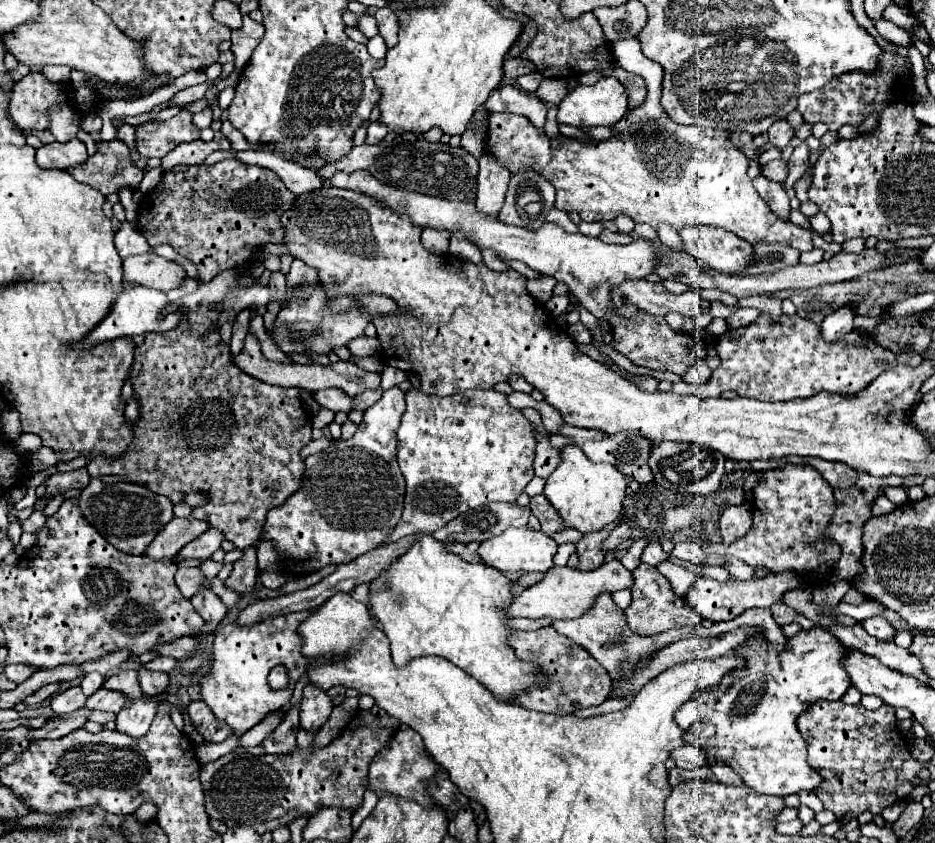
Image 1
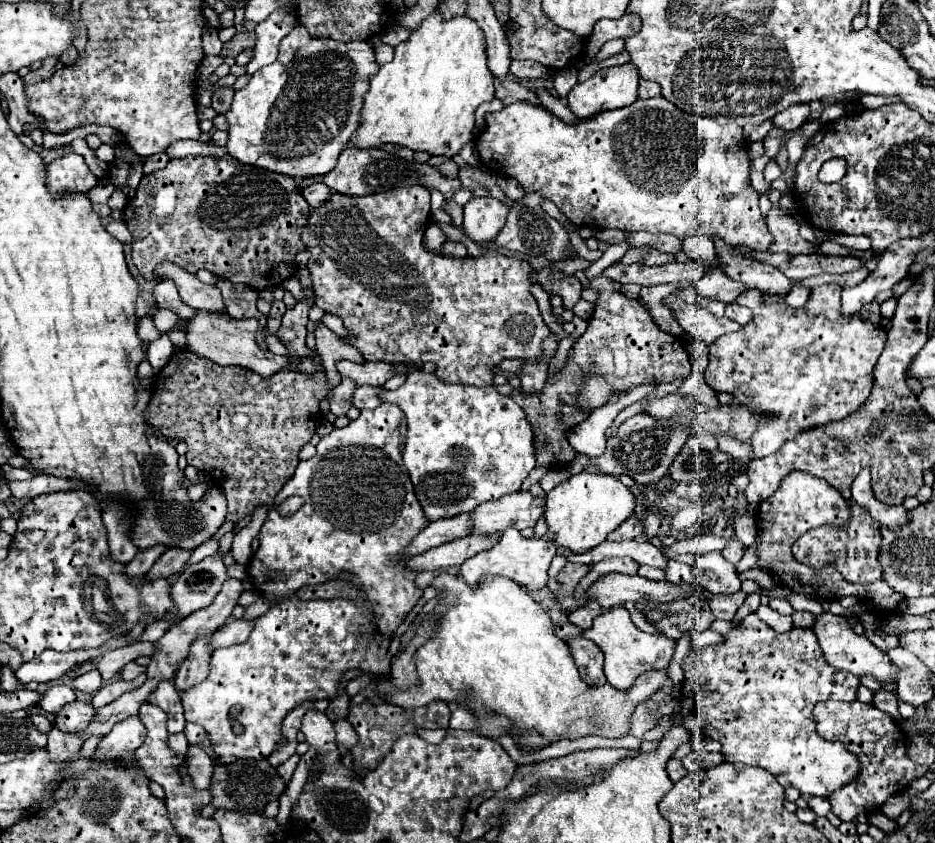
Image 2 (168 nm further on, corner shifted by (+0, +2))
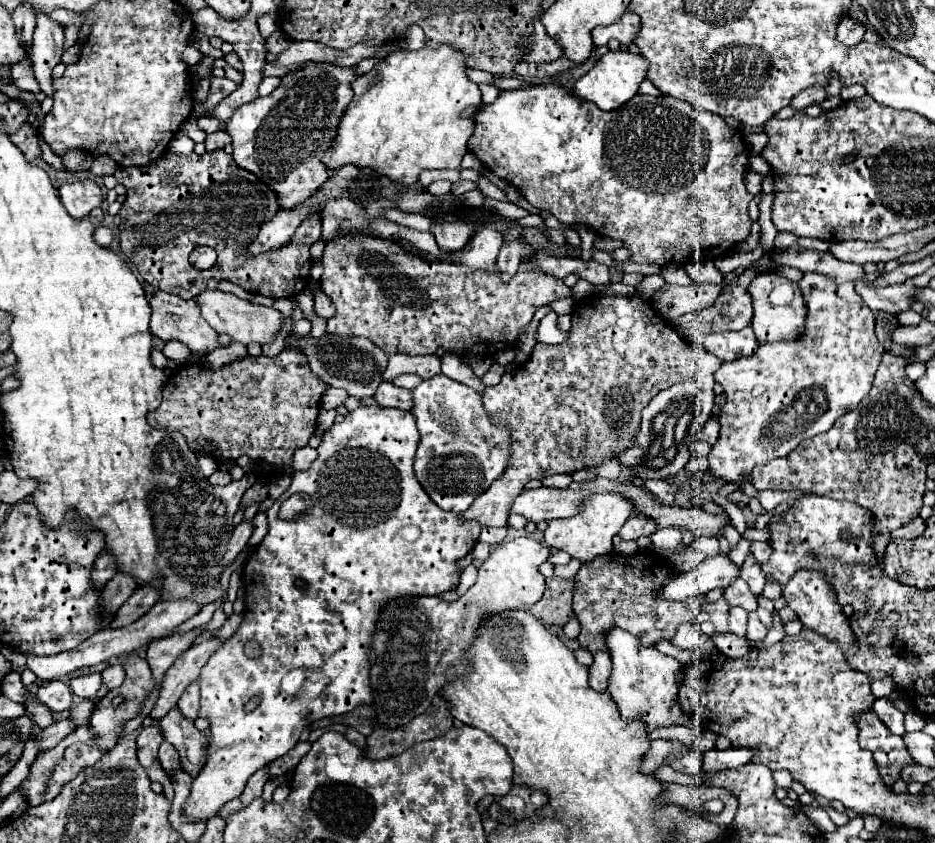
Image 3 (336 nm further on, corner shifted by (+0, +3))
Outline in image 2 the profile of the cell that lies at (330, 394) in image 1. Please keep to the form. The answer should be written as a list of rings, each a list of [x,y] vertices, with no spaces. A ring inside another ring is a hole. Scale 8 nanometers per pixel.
[[[357,387],[353,395],[353,405],[357,409],[377,409],[383,403],[379,387]]]

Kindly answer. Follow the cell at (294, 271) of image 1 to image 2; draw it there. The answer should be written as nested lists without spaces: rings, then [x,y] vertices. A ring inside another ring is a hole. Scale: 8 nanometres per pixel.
[[[305,289],[307,299],[297,303],[295,309],[289,309],[283,315],[281,329],[277,331],[277,339],[287,347],[287,359],[289,365],[283,367],[277,375],[265,379],[257,373],[245,371],[241,367],[221,367],[213,361],[199,357],[197,353],[189,349],[177,349],[177,353],[171,357],[171,361],[165,365],[165,369],[159,371],[153,397],[145,409],[147,423],[155,429],[159,429],[161,435],[167,439],[181,439],[189,445],[187,451],[187,463],[193,465],[199,471],[207,471],[211,475],[211,483],[219,485],[225,491],[229,513],[227,521],[241,521],[243,517],[253,515],[257,505],[271,505],[275,495],[281,491],[281,487],[291,479],[295,473],[295,467],[299,463],[297,453],[299,449],[309,443],[309,439],[315,433],[315,425],[319,421],[319,403],[329,391],[329,379],[321,367],[321,355],[317,351],[309,349],[305,345],[307,337],[307,313],[313,305],[311,291]],[[303,359],[315,359],[319,365],[313,375],[307,375],[295,367]]]

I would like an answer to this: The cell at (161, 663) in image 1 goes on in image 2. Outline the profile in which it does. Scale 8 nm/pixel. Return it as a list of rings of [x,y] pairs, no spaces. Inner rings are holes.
[[[127,663],[123,669],[121,669],[121,679],[125,679],[125,681],[131,681],[131,679],[135,679],[137,675],[141,675],[141,673],[145,673],[147,669],[145,667],[141,667],[141,665],[137,665],[137,663]]]

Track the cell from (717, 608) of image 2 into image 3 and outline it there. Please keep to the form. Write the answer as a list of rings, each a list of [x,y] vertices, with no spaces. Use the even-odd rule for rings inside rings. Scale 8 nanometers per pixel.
[[[731,608],[729,610],[729,632],[737,636],[745,636],[745,630],[747,630],[747,610]]]

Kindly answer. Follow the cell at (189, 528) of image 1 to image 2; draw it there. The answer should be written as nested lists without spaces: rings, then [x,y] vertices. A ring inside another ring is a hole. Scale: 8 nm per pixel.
[[[151,547],[151,549],[147,549],[147,551],[139,551],[139,553],[135,555],[135,559],[125,565],[123,573],[125,573],[127,577],[143,577],[143,575],[151,569],[151,565],[155,563],[155,559],[157,559],[163,551],[165,551],[165,547]]]

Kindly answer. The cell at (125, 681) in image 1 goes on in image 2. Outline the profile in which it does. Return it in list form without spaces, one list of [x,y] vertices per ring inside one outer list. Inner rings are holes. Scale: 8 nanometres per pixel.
[[[139,675],[139,677],[133,679],[133,681],[121,681],[121,679],[117,679],[117,681],[109,681],[107,685],[103,685],[103,687],[95,693],[95,697],[93,697],[93,701],[91,701],[93,707],[99,709],[99,707],[103,707],[103,705],[115,701],[115,699],[121,697],[123,693],[141,687],[141,685],[143,685],[143,679],[145,679],[145,675]]]

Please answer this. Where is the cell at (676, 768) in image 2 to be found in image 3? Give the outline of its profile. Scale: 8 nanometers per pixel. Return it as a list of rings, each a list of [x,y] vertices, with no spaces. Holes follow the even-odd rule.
[[[687,748],[685,754],[681,754],[681,758],[675,758],[675,762],[671,762],[673,770],[689,776],[701,772],[701,766],[703,766],[703,754],[695,748]]]

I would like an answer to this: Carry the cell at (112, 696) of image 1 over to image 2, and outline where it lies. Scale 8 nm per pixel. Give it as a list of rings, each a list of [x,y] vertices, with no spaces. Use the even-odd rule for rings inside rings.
[[[73,701],[73,703],[69,703],[67,707],[63,707],[55,715],[53,725],[59,731],[63,731],[63,733],[79,733],[79,731],[83,731],[91,723],[93,713],[95,713],[95,707],[91,703]]]

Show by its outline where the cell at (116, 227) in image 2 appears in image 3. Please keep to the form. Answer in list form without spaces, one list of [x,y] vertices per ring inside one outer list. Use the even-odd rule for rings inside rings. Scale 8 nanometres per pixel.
[[[99,226],[95,230],[95,242],[101,242],[103,246],[109,246],[113,242],[113,238],[115,238],[115,232],[111,228],[107,228],[107,226]]]

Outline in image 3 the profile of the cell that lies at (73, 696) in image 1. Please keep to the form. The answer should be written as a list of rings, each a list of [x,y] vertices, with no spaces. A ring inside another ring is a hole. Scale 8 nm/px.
[[[55,680],[55,682],[47,682],[39,688],[37,700],[43,702],[51,712],[63,712],[63,710],[71,708],[73,694],[63,680]]]

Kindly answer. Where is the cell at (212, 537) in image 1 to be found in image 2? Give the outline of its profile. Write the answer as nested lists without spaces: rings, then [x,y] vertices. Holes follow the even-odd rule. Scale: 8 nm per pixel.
[[[167,549],[157,561],[155,565],[149,569],[149,573],[145,575],[145,579],[153,581],[153,579],[167,579],[175,573],[181,571],[181,567],[187,563],[191,551],[183,551],[183,549]]]

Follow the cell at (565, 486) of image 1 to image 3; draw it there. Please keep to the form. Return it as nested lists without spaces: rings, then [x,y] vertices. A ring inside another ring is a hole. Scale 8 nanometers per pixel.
[[[593,492],[579,504],[579,514],[565,520],[551,520],[547,530],[543,532],[543,538],[547,546],[565,550],[571,554],[571,558],[577,558],[579,562],[589,562],[599,554],[613,552],[611,540],[631,514],[633,514],[633,502],[623,498],[621,494]]]

